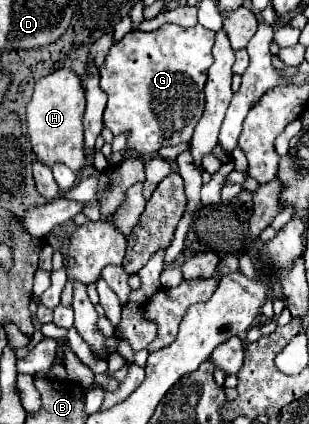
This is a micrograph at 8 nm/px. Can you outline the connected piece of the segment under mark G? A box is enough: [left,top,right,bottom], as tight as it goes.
[100,25,214,153]

